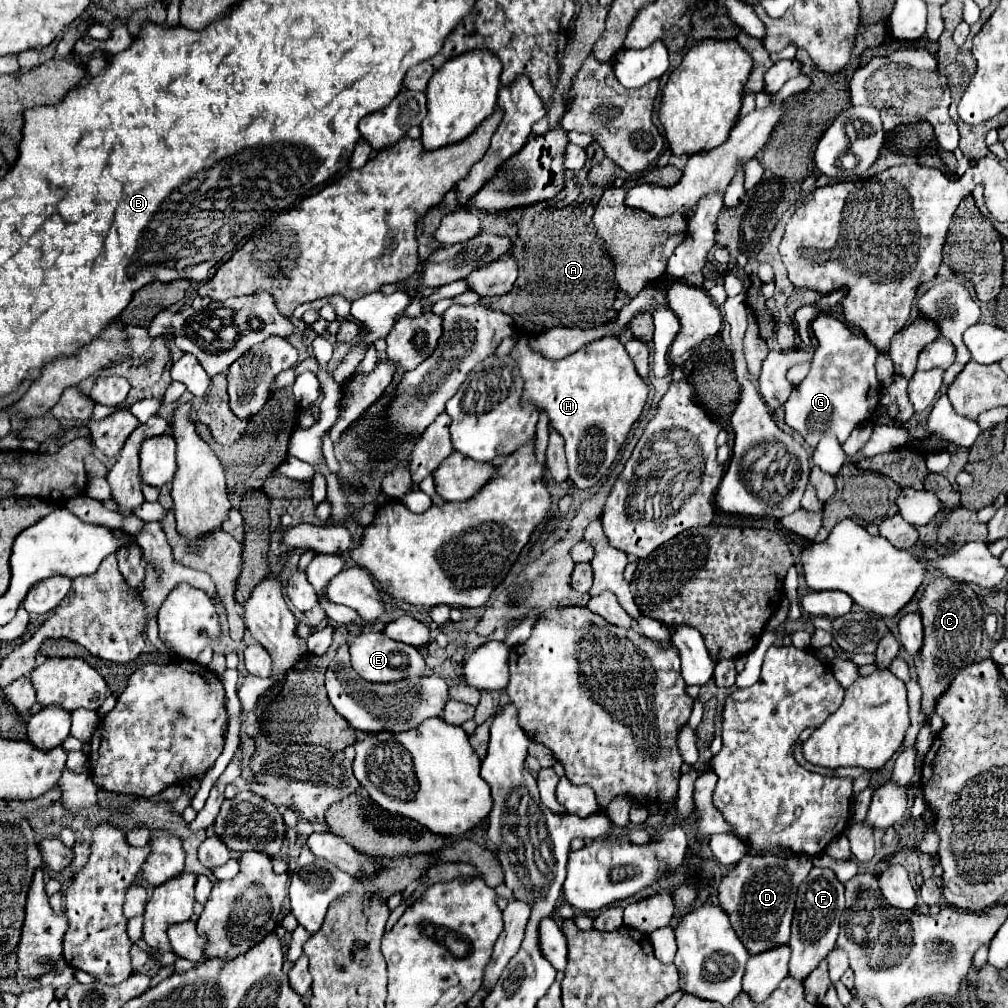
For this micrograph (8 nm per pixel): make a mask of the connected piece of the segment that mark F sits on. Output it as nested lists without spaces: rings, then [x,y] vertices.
[[[812,867],[808,877],[802,881],[802,887],[798,887],[796,897],[796,911],[792,921],[792,937],[790,937],[790,975],[794,979],[806,979],[810,971],[816,969],[816,965],[830,953],[830,949],[836,943],[838,937],[838,925],[840,915],[844,913],[844,885],[838,881],[836,873],[828,867]]]

